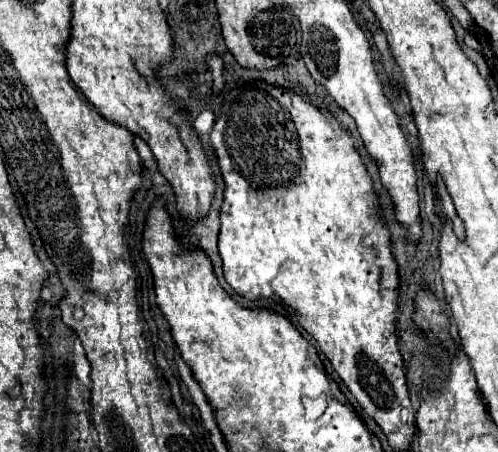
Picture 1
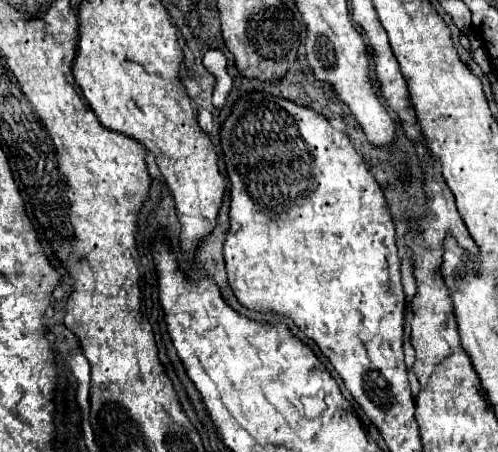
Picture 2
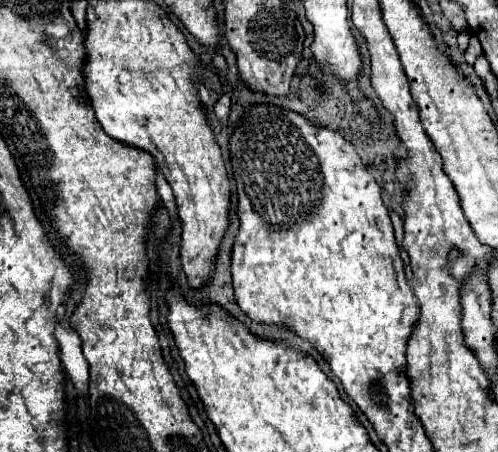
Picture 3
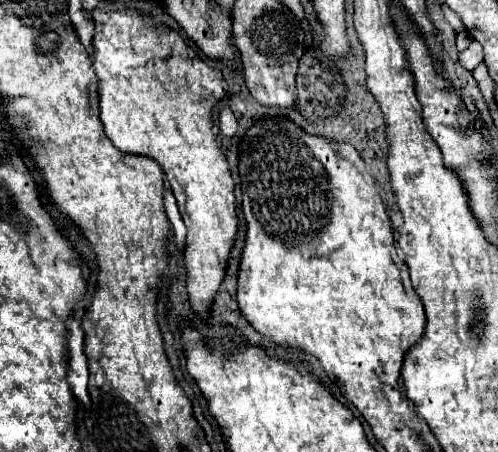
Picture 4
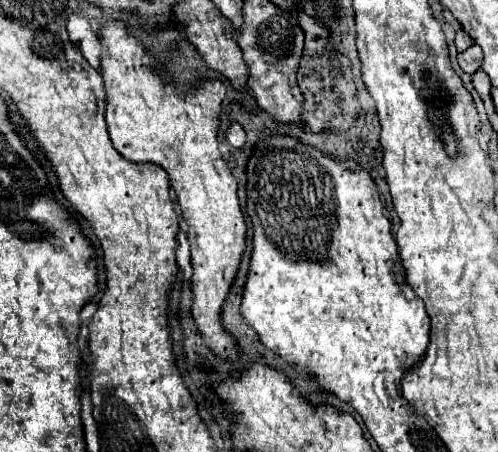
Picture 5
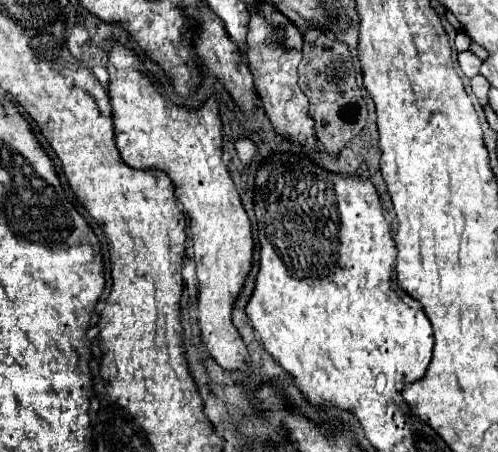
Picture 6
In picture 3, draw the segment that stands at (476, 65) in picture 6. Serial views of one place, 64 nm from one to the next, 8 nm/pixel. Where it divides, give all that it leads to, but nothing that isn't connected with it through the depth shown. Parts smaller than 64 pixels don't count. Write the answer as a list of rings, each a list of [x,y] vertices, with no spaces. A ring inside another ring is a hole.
[[[470,34],[470,46],[468,46],[468,50],[464,52],[464,58],[466,58],[466,62],[474,64],[474,60],[480,56],[480,52],[482,52],[480,40],[478,40],[474,34]]]

